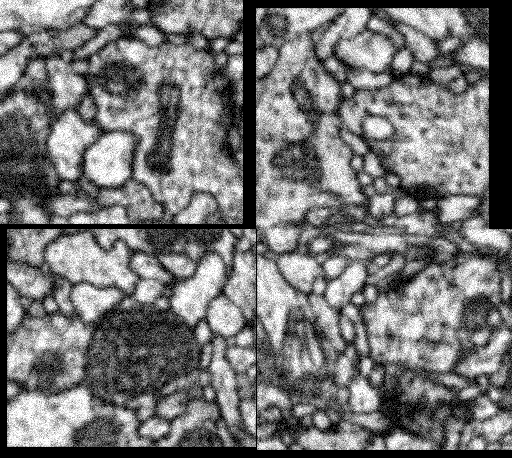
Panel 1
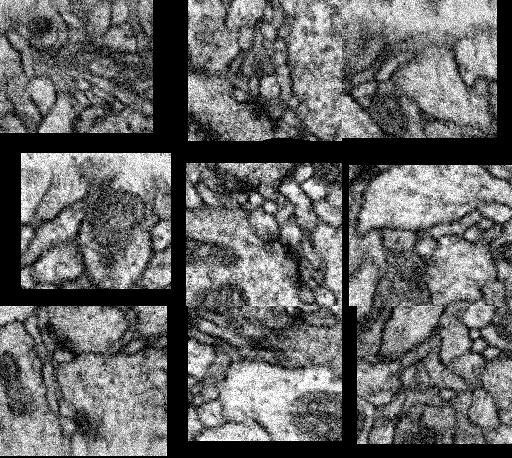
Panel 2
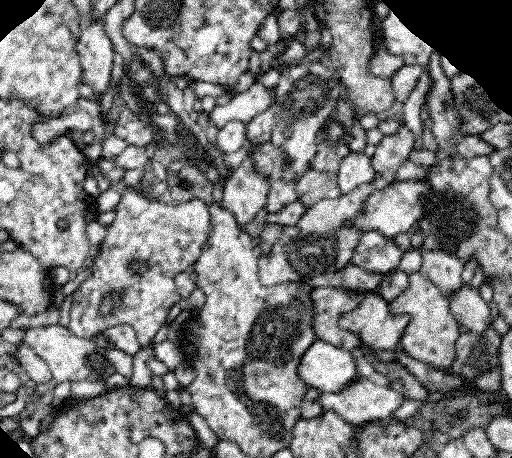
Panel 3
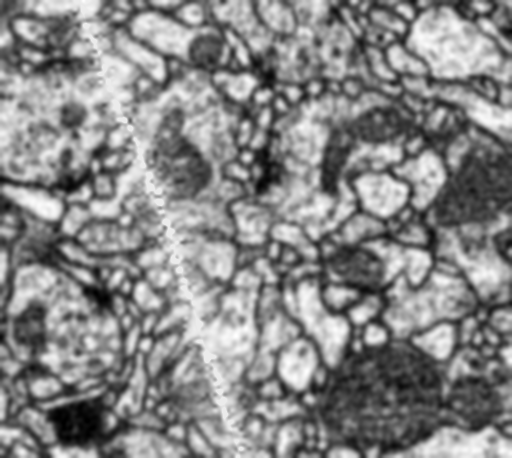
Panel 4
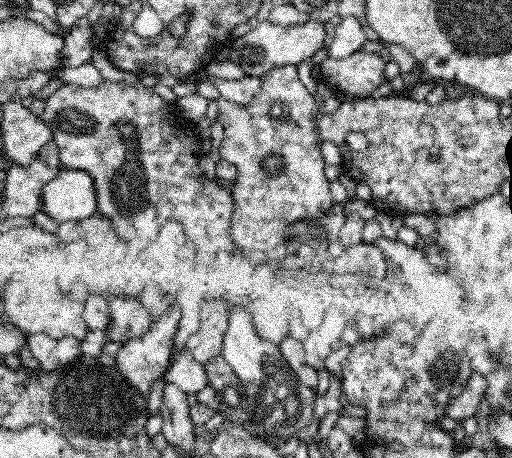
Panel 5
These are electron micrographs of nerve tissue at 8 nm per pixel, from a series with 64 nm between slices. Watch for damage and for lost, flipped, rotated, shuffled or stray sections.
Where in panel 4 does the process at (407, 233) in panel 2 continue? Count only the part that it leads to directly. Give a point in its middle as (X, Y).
(483, 87)

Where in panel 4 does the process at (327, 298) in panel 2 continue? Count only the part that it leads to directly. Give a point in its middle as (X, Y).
(234, 170)

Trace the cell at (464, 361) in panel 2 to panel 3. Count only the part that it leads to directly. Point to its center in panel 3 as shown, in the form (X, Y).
(390, 126)

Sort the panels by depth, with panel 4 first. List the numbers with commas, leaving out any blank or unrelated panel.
4, 1, 5, 3, 2

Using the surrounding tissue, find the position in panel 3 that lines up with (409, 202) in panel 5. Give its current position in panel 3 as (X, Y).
(62, 146)

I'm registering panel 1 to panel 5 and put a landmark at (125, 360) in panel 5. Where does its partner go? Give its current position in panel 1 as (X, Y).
(173, 306)

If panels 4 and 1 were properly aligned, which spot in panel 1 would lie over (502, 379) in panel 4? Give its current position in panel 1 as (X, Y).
(22, 342)

